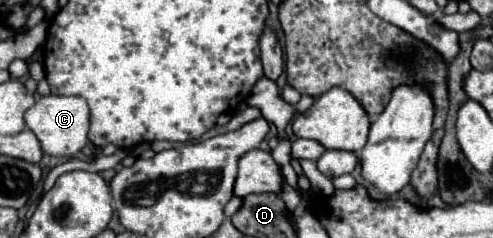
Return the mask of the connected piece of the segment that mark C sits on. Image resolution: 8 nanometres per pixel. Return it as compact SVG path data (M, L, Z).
M47 95L47 97L39 97L35 101L35 105L31 109L27 109L25 123L39 139L43 153L53 155L53 157L73 157L87 143L89 107L87 107L87 101L81 97Z

